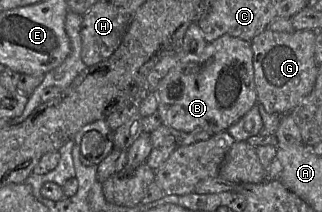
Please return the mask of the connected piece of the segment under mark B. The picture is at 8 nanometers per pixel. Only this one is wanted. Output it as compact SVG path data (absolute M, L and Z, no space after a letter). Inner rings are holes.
M222 35L207 43L200 54L177 52L177 63L154 90L162 125L184 132L205 130L216 134L226 131L245 115L257 103L250 43Z

